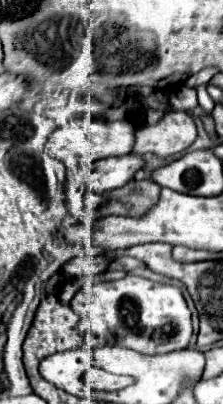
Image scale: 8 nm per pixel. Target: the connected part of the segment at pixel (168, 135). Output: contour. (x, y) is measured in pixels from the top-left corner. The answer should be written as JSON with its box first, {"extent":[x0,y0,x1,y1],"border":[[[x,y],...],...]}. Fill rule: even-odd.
{"extent":[134,112,198,158],"border":[[[170,112],[152,128],[136,128],[134,152],[152,152],[158,158],[170,158],[184,152],[198,138],[196,124],[186,112]]]}

